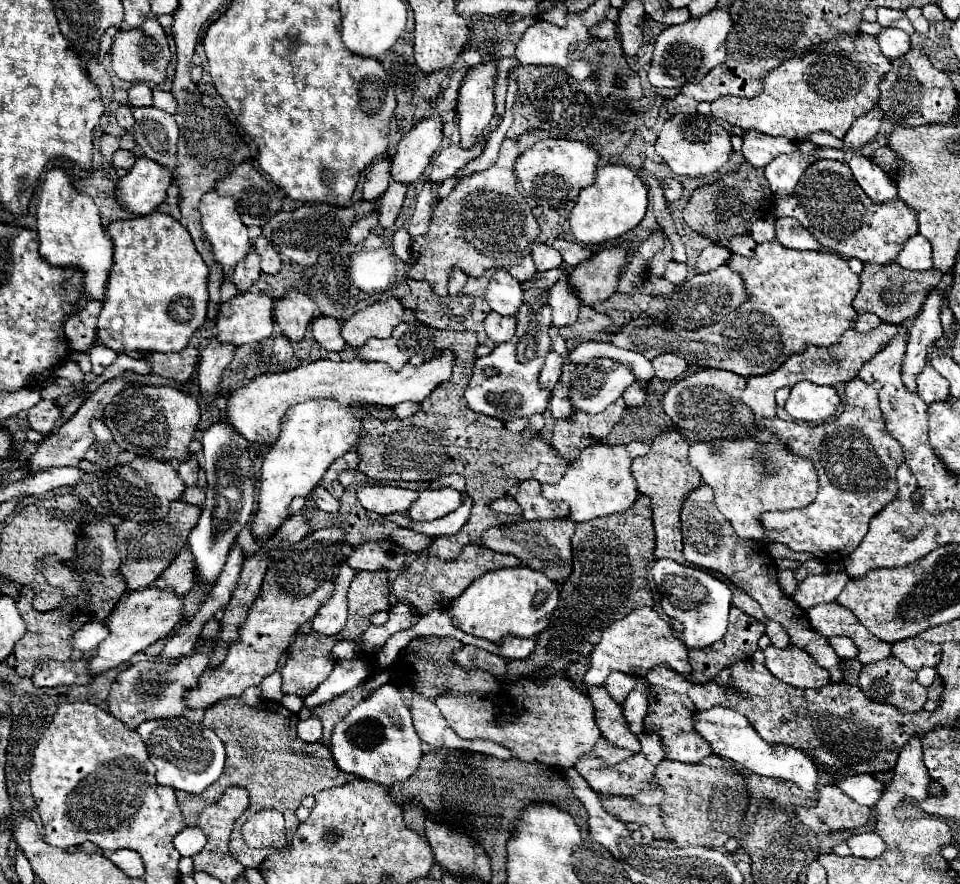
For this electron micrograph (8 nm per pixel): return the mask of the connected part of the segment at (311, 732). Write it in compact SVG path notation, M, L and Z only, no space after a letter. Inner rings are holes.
M308 717L308 719L298 721L298 737L302 741L314 743L314 741L320 741L320 735L322 735L322 723L316 717Z

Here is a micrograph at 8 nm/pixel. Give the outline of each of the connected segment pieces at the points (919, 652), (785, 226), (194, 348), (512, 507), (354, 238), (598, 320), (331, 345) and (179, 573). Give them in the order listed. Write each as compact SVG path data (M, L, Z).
M922 637L902 639L892 645L892 655L912 671L918 671L924 667L936 667L940 663L940 653L942 653L940 645L928 643Z
M780 217L776 221L776 239L790 249L810 249L810 251L822 249L822 245L812 237L812 233L792 217Z
M194 335L182 353L166 353L166 355L150 353L150 361L154 365L152 371L162 377L186 381L198 367L198 359L200 359L198 349L200 349L200 339Z
M510 495L498 499L498 501L492 505L492 509L494 509L495 513L522 513L522 509L518 507L518 503L516 503Z
M370 213L368 217L358 219L358 221L348 229L348 233L346 233L346 243L350 243L350 245L362 243L362 241L368 237L368 233L370 233L370 229L374 227L376 221L378 221L378 213Z
M580 307L578 321L566 329L560 329L560 335L566 341L582 343L582 341L594 341L596 333L606 333L610 329L614 329L614 323L608 315L602 315L592 307Z
M316 317L312 323L312 333L314 333L314 339L326 351L340 353L346 347L346 343L342 341L342 335L340 335L340 323L332 317Z
M182 549L182 553L178 553L162 577L158 577L152 585L158 589L172 587L174 593L186 595L194 587L194 561L190 561L190 549Z

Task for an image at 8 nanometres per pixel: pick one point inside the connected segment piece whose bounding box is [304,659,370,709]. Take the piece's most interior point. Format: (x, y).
(347, 674)

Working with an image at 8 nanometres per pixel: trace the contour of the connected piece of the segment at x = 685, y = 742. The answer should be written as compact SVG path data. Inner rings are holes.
M650 687L648 695L648 713L644 717L644 731L646 733L656 733L666 749L666 757L672 761L682 761L682 763L700 763L702 759L712 755L710 743L694 729L694 703L690 697L674 693L670 689L662 687Z

